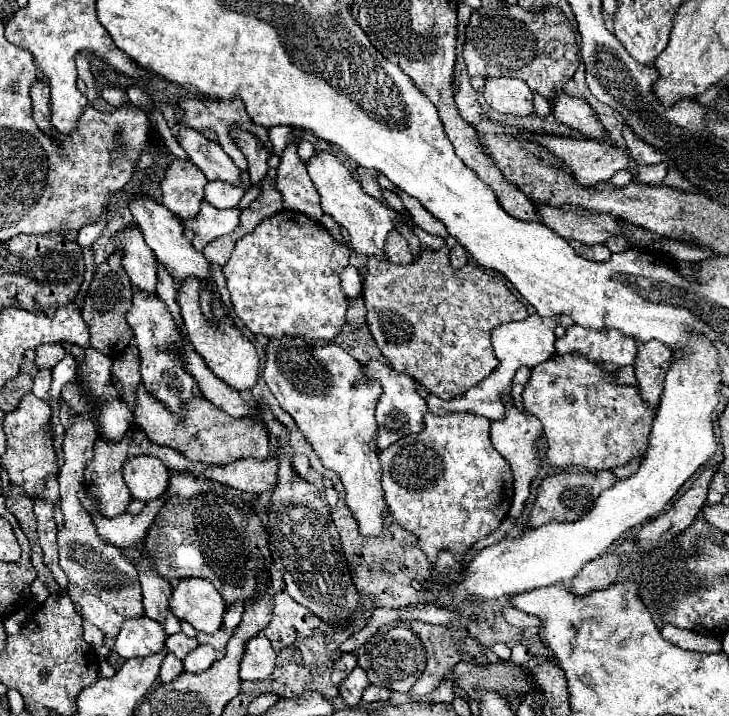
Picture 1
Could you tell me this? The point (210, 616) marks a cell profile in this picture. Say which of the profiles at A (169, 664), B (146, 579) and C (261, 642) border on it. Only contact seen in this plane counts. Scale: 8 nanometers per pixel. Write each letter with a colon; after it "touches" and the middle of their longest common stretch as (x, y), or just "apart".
A: apart
B: touches (169, 607)
C: apart

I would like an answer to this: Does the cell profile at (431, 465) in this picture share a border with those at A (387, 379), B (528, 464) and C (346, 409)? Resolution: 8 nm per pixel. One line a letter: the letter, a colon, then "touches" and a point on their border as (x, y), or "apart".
A: touches (408, 433)
B: touches (506, 462)
C: touches (381, 482)

